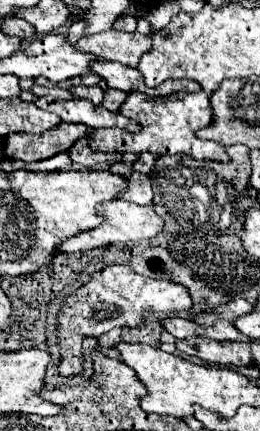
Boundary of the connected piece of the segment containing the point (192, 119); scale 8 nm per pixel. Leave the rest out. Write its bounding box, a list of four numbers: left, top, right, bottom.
[89,91,229,161]

